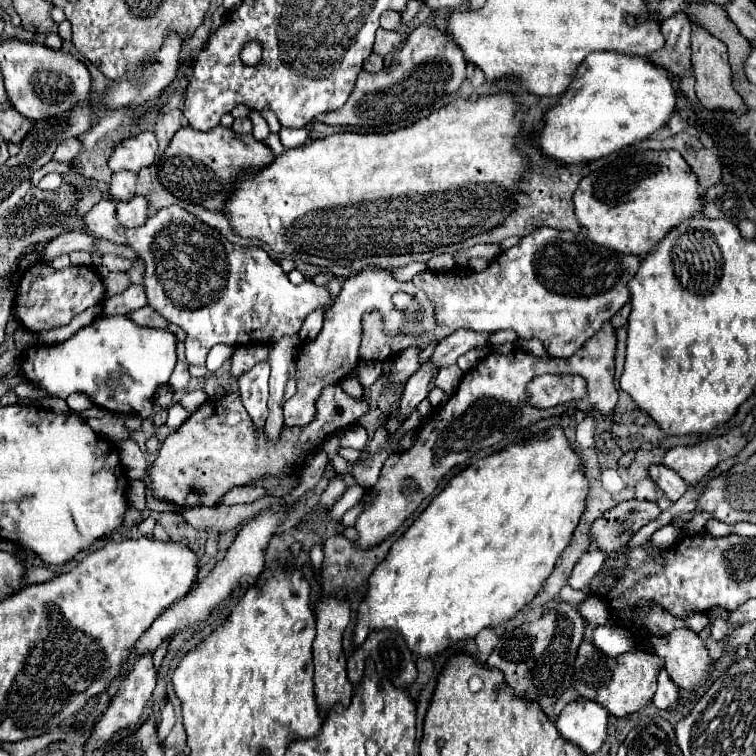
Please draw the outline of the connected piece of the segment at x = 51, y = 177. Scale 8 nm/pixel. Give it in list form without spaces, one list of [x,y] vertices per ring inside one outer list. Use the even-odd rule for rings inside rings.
[[[51,172],[51,174],[45,174],[37,186],[49,186],[49,190],[57,190],[61,184],[63,184],[63,176],[57,172]]]

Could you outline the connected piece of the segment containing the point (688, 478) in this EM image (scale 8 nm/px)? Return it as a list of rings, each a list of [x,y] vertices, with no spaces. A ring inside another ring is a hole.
[[[731,428],[729,434],[711,438],[697,446],[675,446],[665,454],[663,464],[675,470],[685,482],[691,486],[697,484],[717,462],[735,456],[739,450],[745,448],[749,442],[749,434],[745,436],[743,430]]]

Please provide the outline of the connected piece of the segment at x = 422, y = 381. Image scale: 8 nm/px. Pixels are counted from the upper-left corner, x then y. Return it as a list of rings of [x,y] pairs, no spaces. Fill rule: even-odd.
[[[427,360],[427,362],[421,364],[419,370],[407,380],[405,392],[403,392],[403,398],[401,398],[401,404],[399,404],[399,414],[387,420],[387,430],[397,432],[401,420],[407,418],[407,414],[413,412],[423,398],[427,398],[427,394],[429,394],[429,384],[431,384],[433,376],[437,374],[437,370],[439,370],[439,368],[435,368],[433,362]]]

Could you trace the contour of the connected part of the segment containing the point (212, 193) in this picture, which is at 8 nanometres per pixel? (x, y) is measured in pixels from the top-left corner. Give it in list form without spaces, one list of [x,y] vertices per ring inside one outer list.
[[[183,126],[175,132],[167,150],[157,162],[157,176],[163,188],[179,200],[197,204],[205,210],[221,210],[237,178],[245,172],[263,168],[263,164],[271,164],[273,158],[273,152],[263,142],[257,142],[253,134],[241,136],[223,126],[215,126],[207,132]]]

